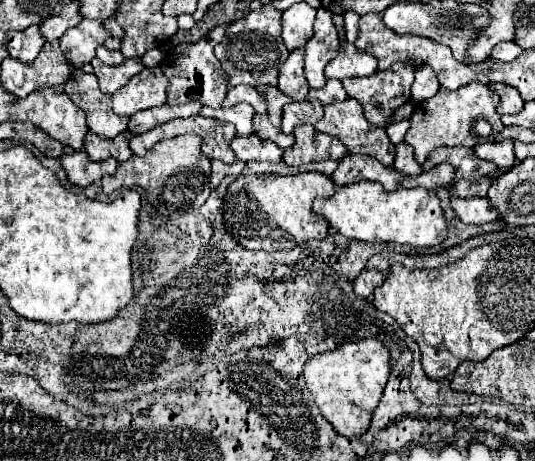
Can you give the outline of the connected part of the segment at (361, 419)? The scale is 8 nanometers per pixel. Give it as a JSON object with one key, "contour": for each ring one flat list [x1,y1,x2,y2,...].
{"contour":[[377,339,344,343,334,350,311,357,303,367,303,377,321,415,335,427,339,435,357,439,367,433,371,425,371,413,379,405,387,385,389,351]]}

